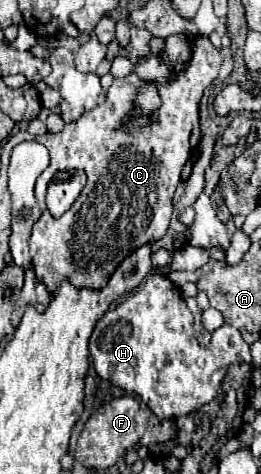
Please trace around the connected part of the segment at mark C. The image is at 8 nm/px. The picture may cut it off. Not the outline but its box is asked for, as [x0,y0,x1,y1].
[30,36,222,292]

